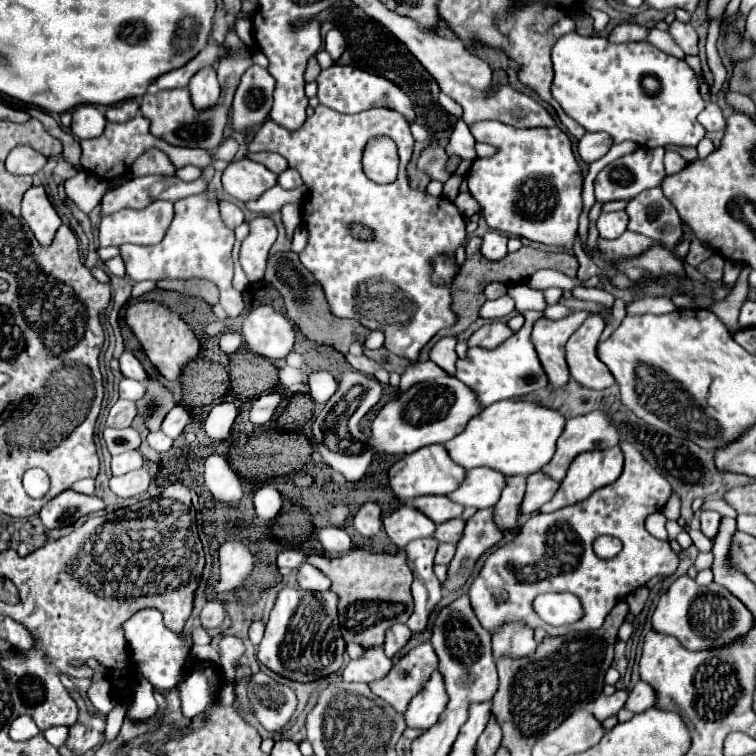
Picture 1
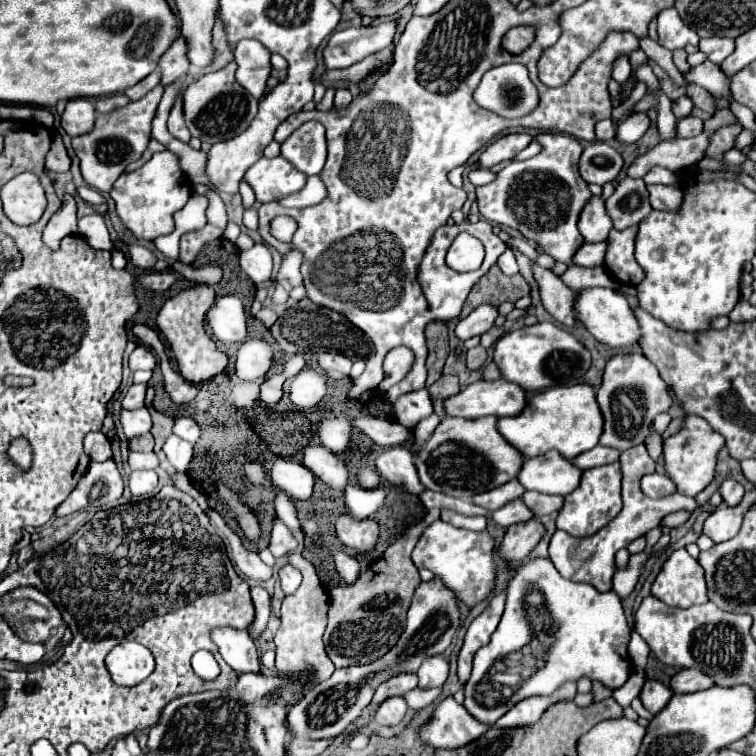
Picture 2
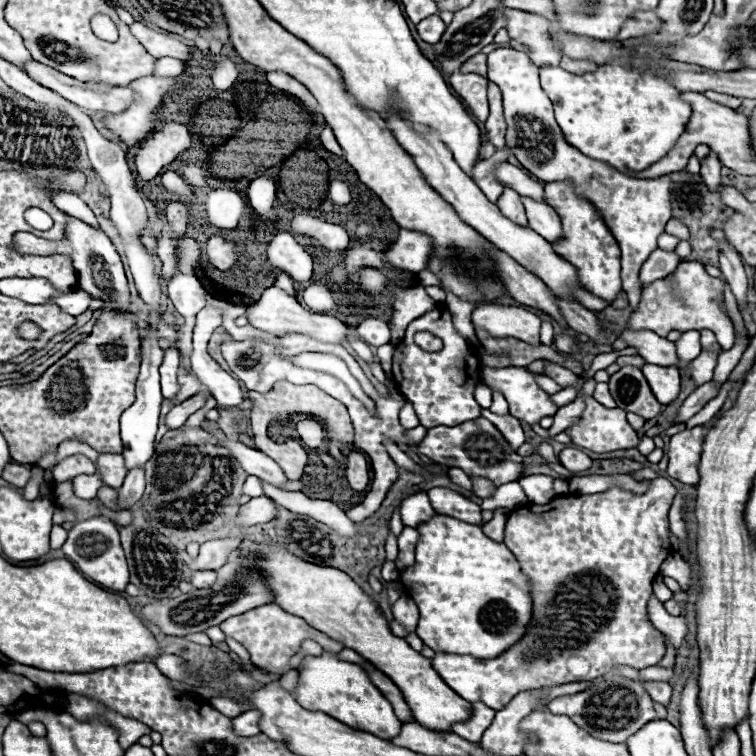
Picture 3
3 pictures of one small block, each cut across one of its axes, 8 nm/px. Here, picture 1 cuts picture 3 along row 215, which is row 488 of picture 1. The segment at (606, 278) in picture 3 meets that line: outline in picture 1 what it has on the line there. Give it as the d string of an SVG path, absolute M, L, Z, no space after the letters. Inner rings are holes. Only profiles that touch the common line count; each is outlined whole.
M612 446L610 450L582 452L568 468L566 478L560 482L554 498L546 502L540 512L554 512L558 508L576 504L586 500L594 490L612 484L622 474L624 454L620 446Z

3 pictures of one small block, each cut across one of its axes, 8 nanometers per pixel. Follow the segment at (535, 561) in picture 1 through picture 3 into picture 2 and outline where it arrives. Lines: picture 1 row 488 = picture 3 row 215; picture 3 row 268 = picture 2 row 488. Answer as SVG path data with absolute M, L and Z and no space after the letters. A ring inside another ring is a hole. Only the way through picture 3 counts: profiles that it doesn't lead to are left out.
M634 446L626 452L622 452L620 468L622 468L622 500L624 500L622 512L608 526L604 526L602 530L598 530L594 536L588 536L588 538L574 538L574 536L566 534L564 530L556 530L550 540L550 548L548 548L550 560L554 562L556 570L564 578L568 578L572 582L592 584L600 592L608 592L612 588L612 574L614 574L614 566L616 566L614 556L620 548L628 546L632 540L636 540L638 536L644 536L652 528L660 526L664 516L680 510L686 510L692 514L694 510L700 508L696 498L678 492L669 495L669 497L661 498L661 500L653 500L642 494L640 478L644 474L654 472L654 460L648 456L644 446Z

